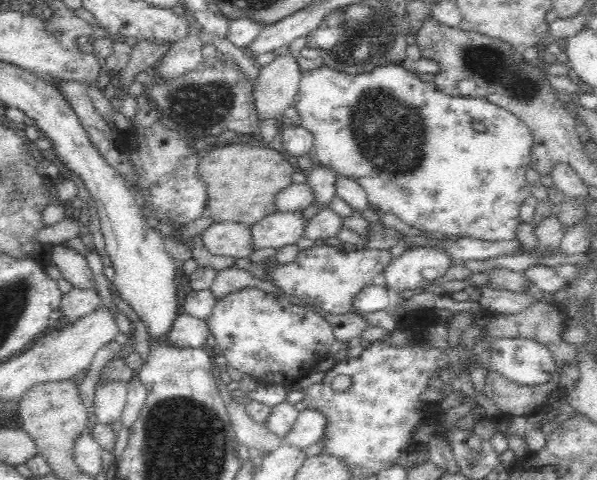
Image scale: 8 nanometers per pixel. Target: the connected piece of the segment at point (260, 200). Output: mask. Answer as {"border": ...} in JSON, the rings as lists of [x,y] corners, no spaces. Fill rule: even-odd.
{"border":[[[239,138],[208,148],[199,166],[200,174],[209,184],[208,213],[218,222],[239,221],[254,225],[265,215],[278,211],[276,199],[280,191],[294,184],[295,164],[285,151],[272,149],[260,140],[251,145],[246,138]]]}

